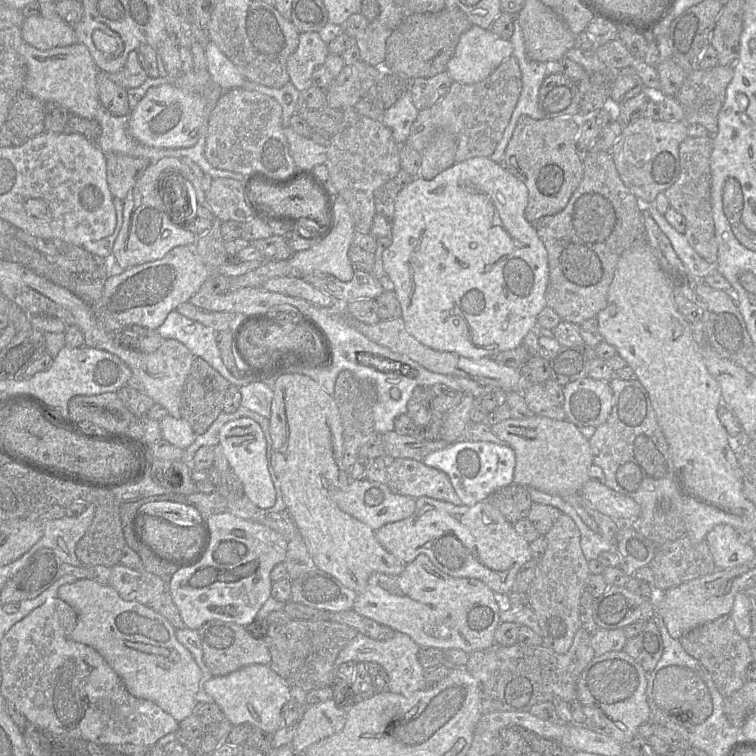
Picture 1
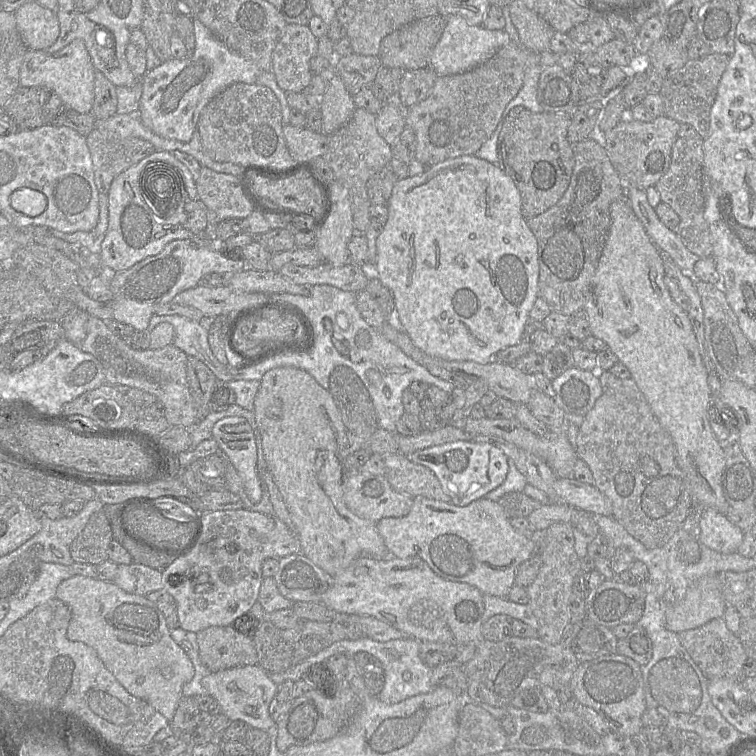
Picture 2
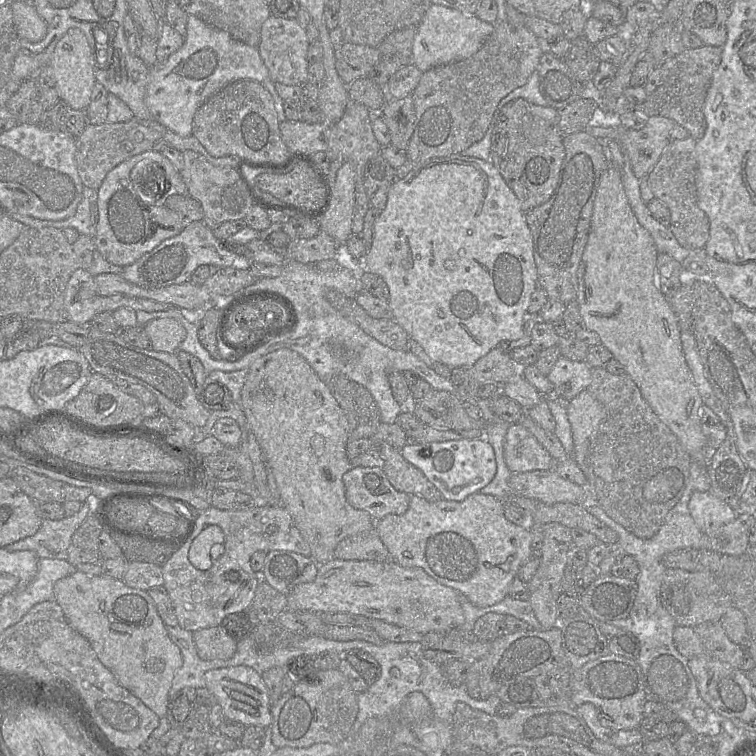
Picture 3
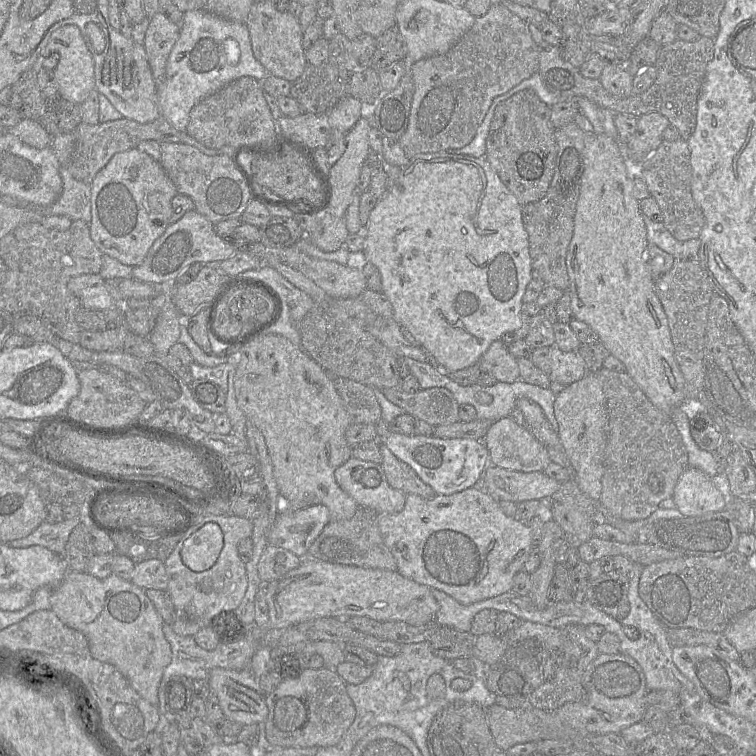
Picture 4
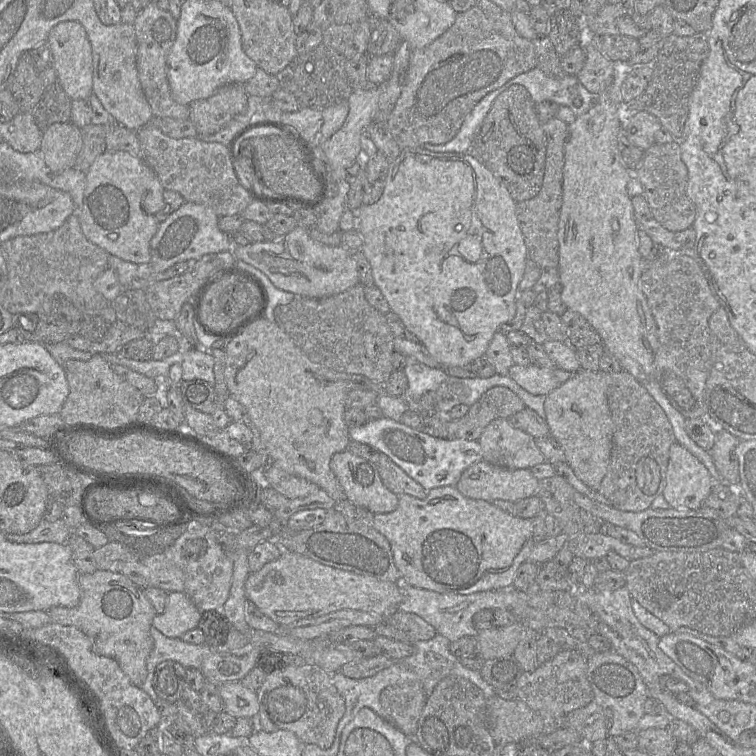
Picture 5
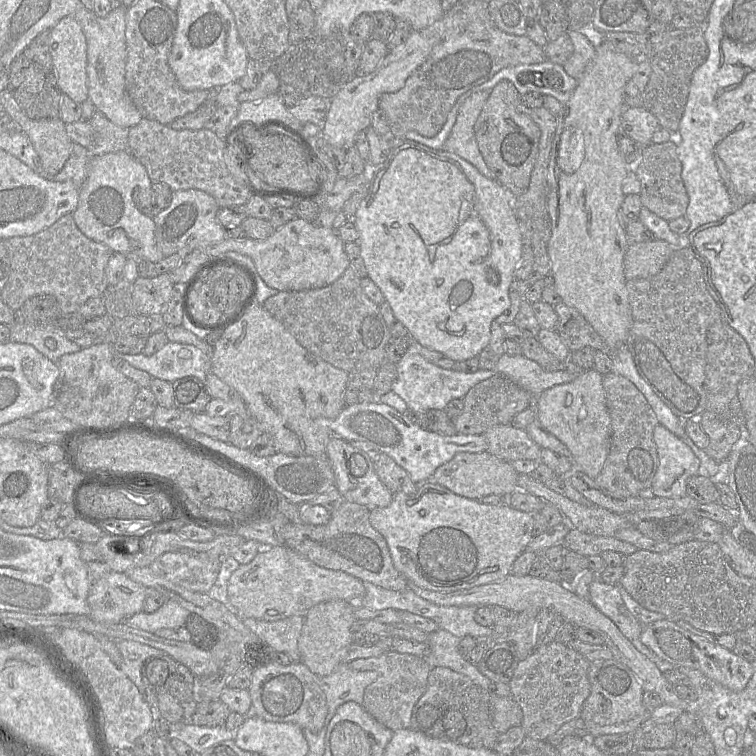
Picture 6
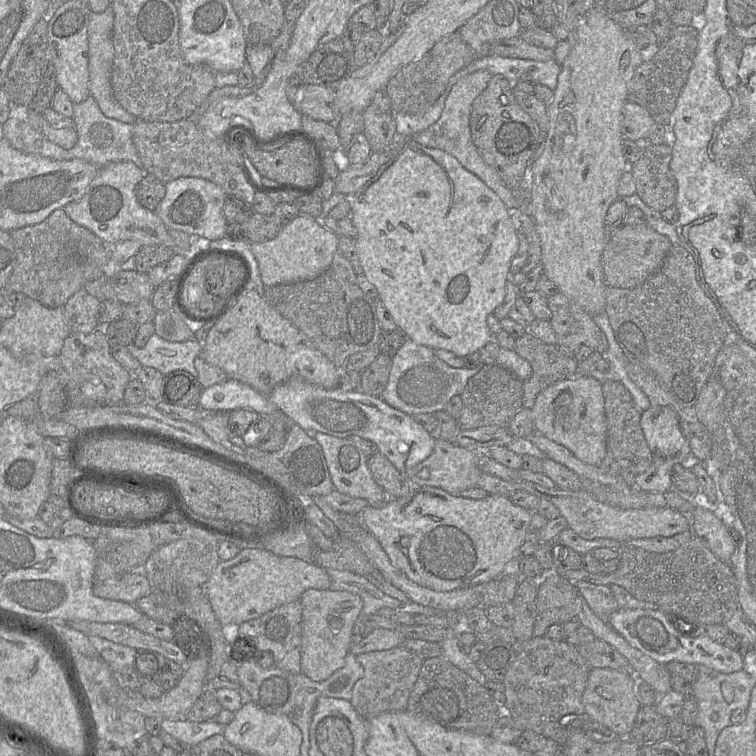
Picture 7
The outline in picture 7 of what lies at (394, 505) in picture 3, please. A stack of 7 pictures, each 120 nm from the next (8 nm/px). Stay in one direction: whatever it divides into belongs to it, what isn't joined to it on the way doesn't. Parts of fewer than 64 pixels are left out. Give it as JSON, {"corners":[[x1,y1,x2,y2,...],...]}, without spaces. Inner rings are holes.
{"corners":[[317,432,312,435,322,449,334,489,342,494,362,498,372,504,386,504,385,492,376,483,368,466,368,457,348,437,340,438]]}

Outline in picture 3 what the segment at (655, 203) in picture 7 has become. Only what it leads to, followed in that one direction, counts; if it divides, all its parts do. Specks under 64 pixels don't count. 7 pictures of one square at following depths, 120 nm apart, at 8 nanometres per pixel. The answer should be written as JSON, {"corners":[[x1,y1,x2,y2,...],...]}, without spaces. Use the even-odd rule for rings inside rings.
{"corners":[[691,136,671,140,647,176,647,182,654,197,669,209,669,230,678,243,688,250,704,248,709,239,709,220,705,212,698,206,697,199,696,141]]}

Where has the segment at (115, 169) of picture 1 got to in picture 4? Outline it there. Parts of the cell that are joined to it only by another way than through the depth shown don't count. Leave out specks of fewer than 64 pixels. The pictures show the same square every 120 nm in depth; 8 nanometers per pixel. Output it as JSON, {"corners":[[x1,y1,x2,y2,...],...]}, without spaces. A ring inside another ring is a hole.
{"corners":[[162,116,145,124,124,117,98,124,80,123,75,130,75,149,67,168,75,179,91,185,96,174,107,165,116,153,137,148,138,144,144,140,180,143,185,135,187,132,176,130]]}

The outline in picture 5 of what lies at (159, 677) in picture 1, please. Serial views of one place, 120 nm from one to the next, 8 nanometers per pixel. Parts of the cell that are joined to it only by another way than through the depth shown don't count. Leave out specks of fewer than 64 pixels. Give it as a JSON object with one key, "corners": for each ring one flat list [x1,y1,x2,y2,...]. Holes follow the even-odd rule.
{"corners":[[96,570,91,574,79,574,78,585,80,588,78,605,75,607,54,606,49,608,47,611,51,621,64,626,75,626,81,630,91,639,94,653,114,659,131,683,141,688,148,674,146,661,154,646,150,628,157,613,151,602,143,594,142,588,135,585,120,572]]}

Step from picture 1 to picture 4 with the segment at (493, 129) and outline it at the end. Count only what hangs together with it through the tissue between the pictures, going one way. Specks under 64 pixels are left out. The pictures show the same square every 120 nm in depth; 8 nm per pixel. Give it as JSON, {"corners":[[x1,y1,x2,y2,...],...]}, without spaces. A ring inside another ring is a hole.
{"corners":[[492,4,486,14,475,18,473,26,448,52,423,58,411,65,413,100,408,127,398,140,409,159,422,153,435,153,468,145,473,140,493,99,538,72,538,45,522,19,502,4]]}

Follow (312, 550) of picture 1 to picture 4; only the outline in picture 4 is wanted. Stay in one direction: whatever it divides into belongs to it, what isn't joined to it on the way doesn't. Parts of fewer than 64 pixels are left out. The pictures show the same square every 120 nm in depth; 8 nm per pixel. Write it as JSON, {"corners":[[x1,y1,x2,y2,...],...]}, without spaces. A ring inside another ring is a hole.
{"corners":[[263,334,239,348,234,375,237,403,246,418,263,435,273,465,273,473,281,499,287,510,296,511,313,505,328,508,331,520,354,516,359,506,338,485,334,471,352,457,345,433,350,425,349,415,337,393,333,377,316,363,301,347,276,334]]}

